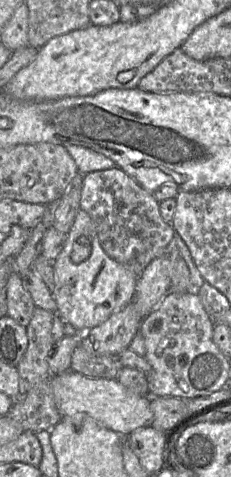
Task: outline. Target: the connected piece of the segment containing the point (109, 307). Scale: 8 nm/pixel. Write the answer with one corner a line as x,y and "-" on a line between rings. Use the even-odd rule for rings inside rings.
81,208
77,211
66,243
53,262
53,267
55,287
52,295
57,304
57,313
66,324
72,325
82,333
102,324
113,313
133,301
138,276
104,251
92,218
-
80,237
90,241
91,252
86,260
74,263
71,260
71,253

